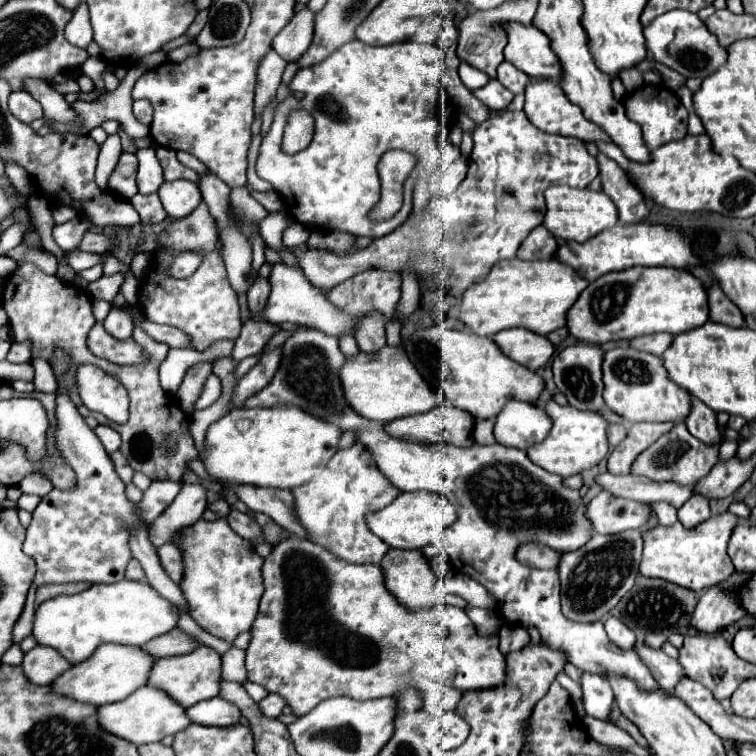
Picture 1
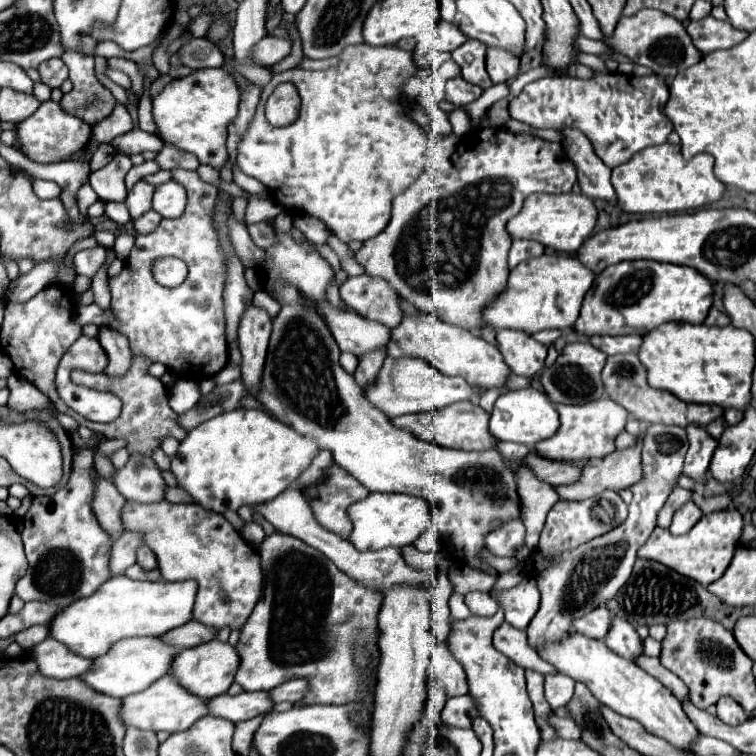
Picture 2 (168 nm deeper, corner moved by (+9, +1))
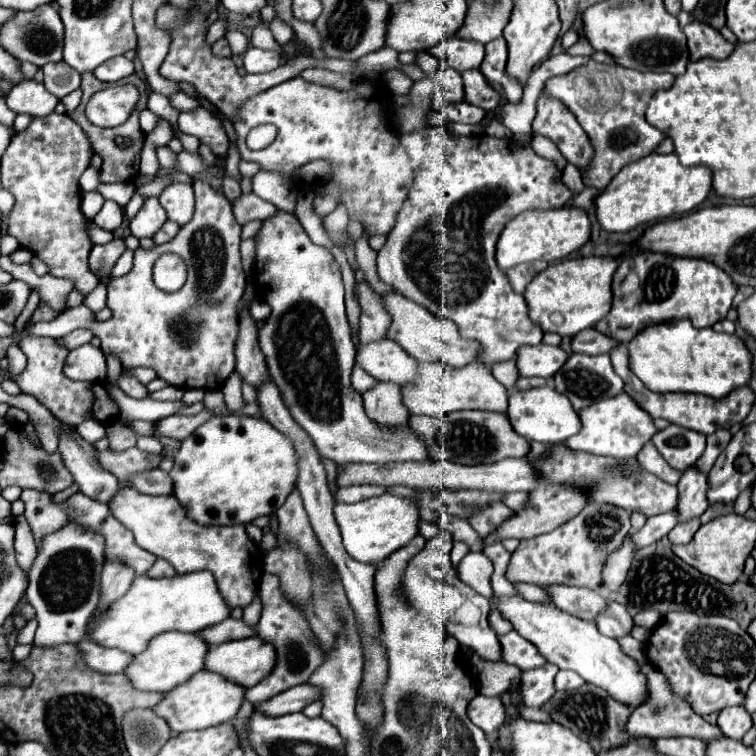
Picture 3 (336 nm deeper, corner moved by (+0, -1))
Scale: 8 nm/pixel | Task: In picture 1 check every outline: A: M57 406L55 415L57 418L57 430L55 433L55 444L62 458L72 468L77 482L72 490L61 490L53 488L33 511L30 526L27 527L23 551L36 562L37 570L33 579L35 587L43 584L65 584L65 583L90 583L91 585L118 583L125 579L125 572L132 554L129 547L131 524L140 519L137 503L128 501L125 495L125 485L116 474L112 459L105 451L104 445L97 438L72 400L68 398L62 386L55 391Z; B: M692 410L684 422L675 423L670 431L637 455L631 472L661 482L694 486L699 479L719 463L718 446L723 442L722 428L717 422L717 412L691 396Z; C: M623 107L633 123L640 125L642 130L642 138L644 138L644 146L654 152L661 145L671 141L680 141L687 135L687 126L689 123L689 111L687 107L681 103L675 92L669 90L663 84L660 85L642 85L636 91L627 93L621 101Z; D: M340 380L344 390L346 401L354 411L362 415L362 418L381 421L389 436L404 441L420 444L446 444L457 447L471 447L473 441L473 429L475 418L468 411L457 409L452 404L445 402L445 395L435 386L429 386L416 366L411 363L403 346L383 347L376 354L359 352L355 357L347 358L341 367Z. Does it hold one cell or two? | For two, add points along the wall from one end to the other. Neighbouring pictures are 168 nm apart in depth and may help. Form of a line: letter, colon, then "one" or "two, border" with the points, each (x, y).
A: one
B: two, border (684, 422), (687, 430), (696, 438), (707, 445), (715, 445), (717, 447)
C: one
D: two, border (444, 402), (427, 411), (394, 418), (385, 424)

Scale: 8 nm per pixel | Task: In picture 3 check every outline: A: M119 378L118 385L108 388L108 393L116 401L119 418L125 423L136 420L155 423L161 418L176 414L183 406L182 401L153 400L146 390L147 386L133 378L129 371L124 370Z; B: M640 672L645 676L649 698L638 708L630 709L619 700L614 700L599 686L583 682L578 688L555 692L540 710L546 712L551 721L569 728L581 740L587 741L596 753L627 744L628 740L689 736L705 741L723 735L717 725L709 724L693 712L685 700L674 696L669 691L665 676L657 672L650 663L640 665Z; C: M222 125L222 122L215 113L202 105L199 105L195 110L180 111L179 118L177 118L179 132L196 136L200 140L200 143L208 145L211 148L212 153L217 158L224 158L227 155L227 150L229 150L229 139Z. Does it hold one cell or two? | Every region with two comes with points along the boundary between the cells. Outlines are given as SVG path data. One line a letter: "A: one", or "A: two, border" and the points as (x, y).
A: two, border (118, 385), (121, 391), (137, 399), (149, 396)
B: two, border (631, 709), (623, 728), (624, 734), (628, 739)
C: one

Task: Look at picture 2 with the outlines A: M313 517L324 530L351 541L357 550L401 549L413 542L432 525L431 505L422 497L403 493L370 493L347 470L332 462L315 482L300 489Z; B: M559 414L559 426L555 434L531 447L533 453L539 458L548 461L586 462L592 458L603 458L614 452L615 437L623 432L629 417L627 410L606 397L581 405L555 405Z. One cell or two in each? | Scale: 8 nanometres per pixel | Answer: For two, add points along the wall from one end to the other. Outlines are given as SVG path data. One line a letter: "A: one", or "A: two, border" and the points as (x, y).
A: two, border (370, 493), (347, 509), (352, 525), (349, 538)
B: one

